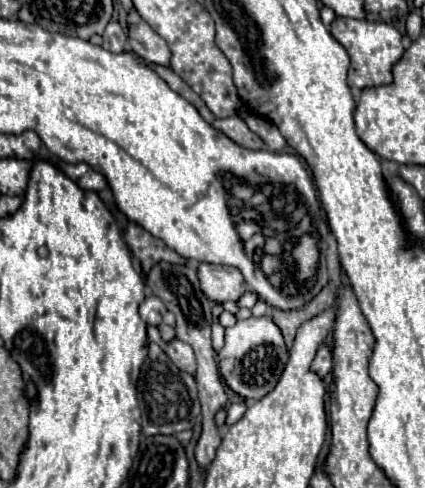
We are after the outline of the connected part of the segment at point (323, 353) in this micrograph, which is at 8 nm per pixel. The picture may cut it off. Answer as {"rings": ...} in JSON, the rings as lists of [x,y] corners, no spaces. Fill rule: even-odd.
{"rings":[[[322,344],[322,346],[318,348],[318,354],[316,354],[314,362],[312,362],[312,370],[314,370],[318,376],[322,376],[322,378],[326,378],[326,376],[332,372],[332,348],[330,348],[330,346]]]}

